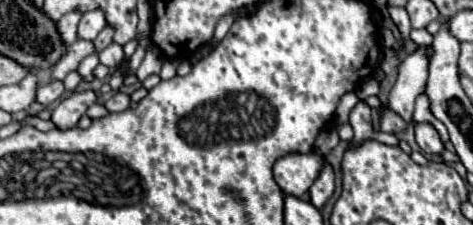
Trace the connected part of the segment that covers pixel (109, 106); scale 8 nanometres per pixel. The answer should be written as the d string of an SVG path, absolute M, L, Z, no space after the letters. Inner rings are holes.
M113 93L107 101L105 101L105 109L111 113L117 111L125 111L129 107L129 95L127 93Z

